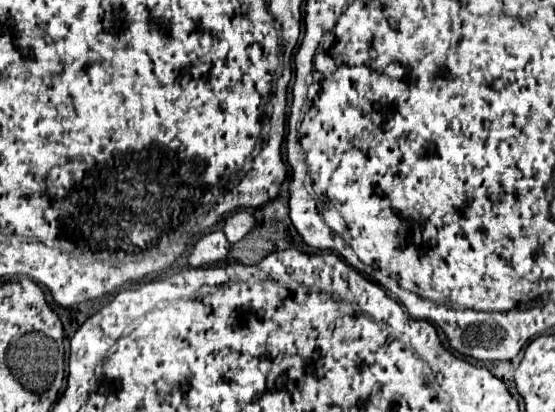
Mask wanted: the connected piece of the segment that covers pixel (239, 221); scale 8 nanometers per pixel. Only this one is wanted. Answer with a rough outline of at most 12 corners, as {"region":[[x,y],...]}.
{"region":[[248,212],[228,216],[224,234],[234,244],[254,228]]}

